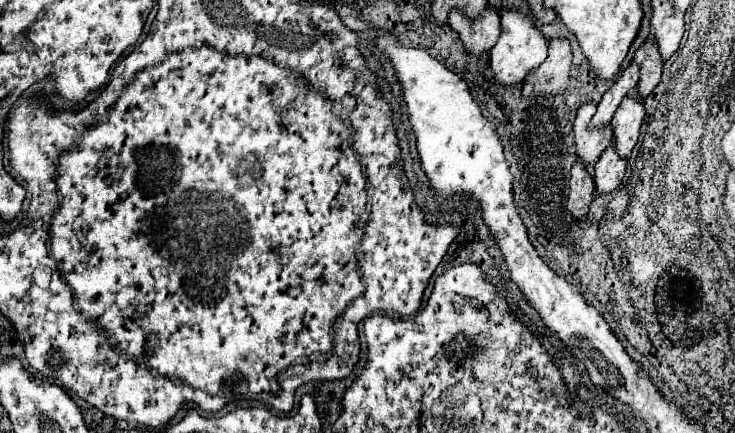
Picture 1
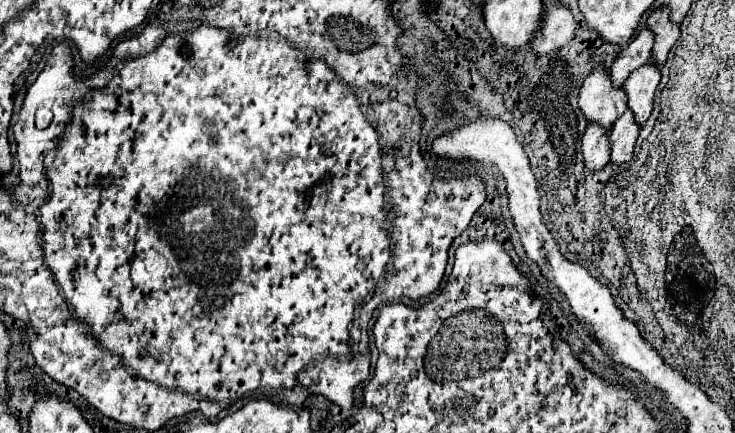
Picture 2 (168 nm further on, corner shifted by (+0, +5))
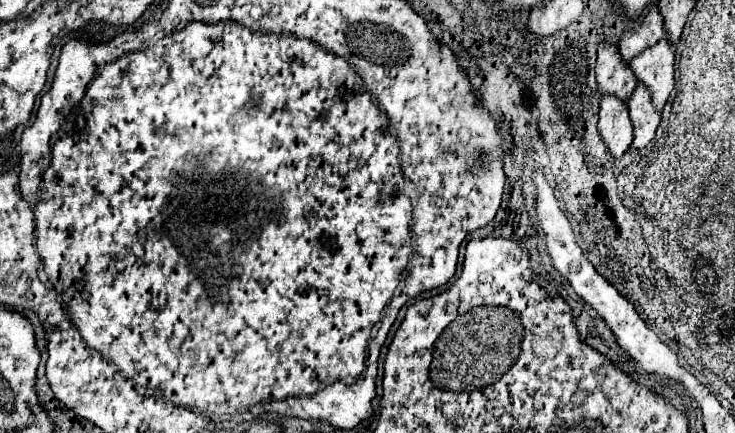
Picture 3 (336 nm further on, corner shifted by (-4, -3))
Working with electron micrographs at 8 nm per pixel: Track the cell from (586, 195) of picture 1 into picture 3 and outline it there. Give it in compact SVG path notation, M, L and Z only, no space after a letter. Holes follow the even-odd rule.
M603 95L599 111L599 133L615 157L621 157L629 149L633 141L633 123L627 101L621 101L613 95Z

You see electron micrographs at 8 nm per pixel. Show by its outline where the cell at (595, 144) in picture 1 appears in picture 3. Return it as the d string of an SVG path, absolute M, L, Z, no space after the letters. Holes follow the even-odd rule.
M601 41L599 45L595 71L597 71L597 83L601 95L617 95L621 99L627 99L637 85L637 77L633 77L633 69L621 63L621 53L617 45L611 45L607 41Z

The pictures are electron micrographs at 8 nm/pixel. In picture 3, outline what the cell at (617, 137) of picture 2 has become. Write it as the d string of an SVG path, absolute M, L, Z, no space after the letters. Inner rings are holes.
M641 83L631 93L627 105L629 105L631 121L633 121L633 131L635 131L635 139L633 139L631 147L641 149L653 139L655 129L657 129L659 119L661 119L661 113L657 113L657 109L653 109L651 93Z

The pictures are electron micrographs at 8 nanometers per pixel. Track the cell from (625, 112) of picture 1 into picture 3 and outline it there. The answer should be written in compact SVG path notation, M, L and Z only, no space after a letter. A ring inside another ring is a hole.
M665 37L657 41L657 45L645 49L641 55L633 57L629 63L635 71L637 79L645 83L653 93L653 105L657 111L663 109L671 89L673 89L673 63L675 63L675 47Z

